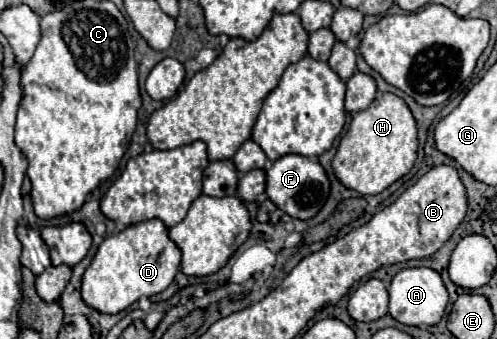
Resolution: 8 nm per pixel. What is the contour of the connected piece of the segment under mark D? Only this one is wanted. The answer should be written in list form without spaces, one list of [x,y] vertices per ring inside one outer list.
[[[157,218],[137,222],[103,240],[93,262],[83,274],[81,296],[91,308],[103,314],[117,314],[129,308],[141,296],[153,296],[163,292],[173,282],[179,264],[181,250],[169,238],[167,226]]]

